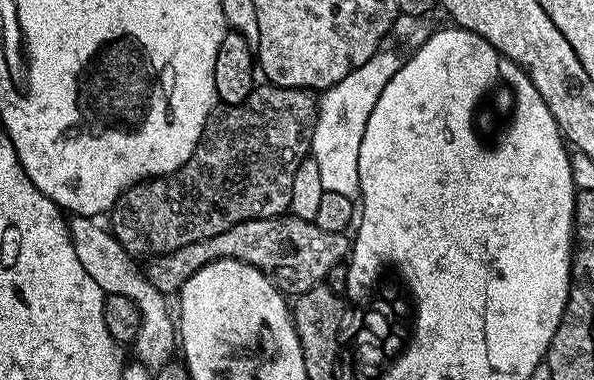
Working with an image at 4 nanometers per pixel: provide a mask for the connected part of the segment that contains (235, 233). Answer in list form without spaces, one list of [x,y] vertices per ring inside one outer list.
[[[292,216],[280,218],[256,218],[233,226],[219,236],[206,242],[187,244],[170,254],[158,254],[148,263],[147,275],[151,284],[167,296],[173,296],[181,285],[199,268],[203,268],[214,258],[238,258],[240,262],[251,264],[269,275],[278,287],[294,286],[294,291],[304,292],[311,286],[324,283],[329,268],[346,261],[351,254],[351,238],[348,233],[332,234],[323,232],[313,222],[299,220]]]

